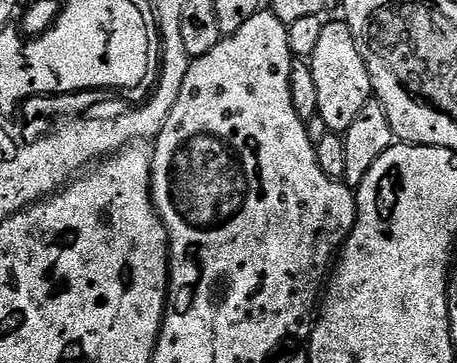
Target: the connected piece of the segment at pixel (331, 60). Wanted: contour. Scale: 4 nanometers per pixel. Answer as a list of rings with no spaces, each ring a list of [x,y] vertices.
[[[342,19],[324,23],[321,38],[317,41],[317,50],[309,57],[313,86],[317,86],[318,119],[323,120],[328,133],[342,134],[353,126],[357,114],[365,107],[365,102],[373,98],[369,70],[353,42],[353,34]]]

